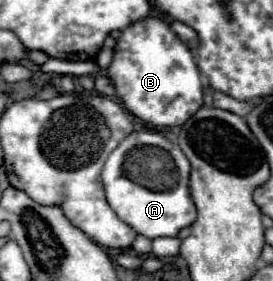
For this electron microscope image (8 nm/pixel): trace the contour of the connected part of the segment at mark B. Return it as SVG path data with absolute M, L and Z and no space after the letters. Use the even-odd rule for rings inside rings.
M146 16L122 30L108 66L108 78L124 108L152 126L182 126L202 106L200 70L186 44L158 16Z

